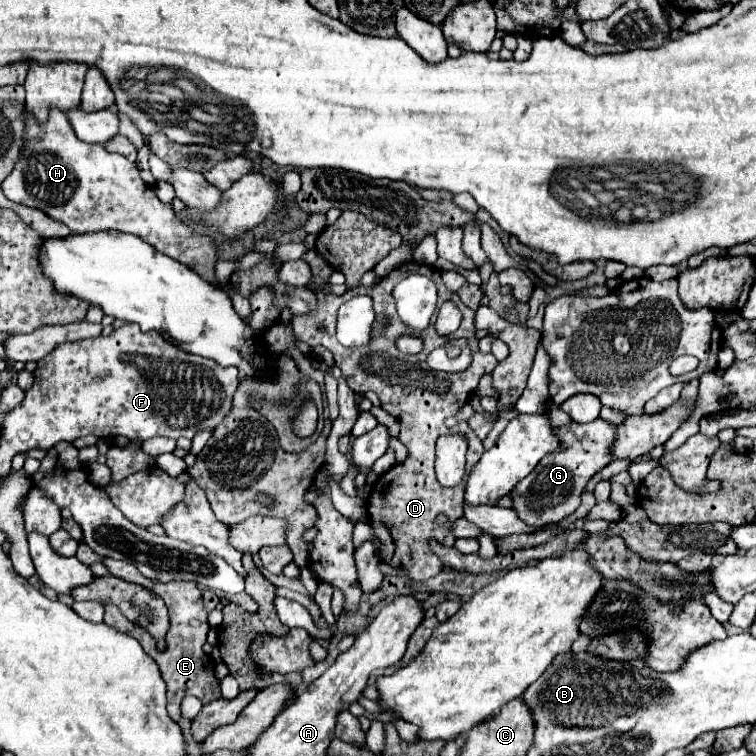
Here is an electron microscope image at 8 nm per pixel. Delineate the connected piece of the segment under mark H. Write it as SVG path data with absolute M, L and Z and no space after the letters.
M51 108L49 116L45 122L37 122L29 110L23 110L23 122L25 122L25 136L23 136L23 148L21 148L21 158L17 160L13 172L5 178L3 182L3 192L11 202L39 208L53 220L59 220L61 224L69 226L73 234L89 234L89 232L101 232L101 230L117 230L117 232L127 232L127 234L137 234L141 240L149 242L155 250L161 250L163 254L191 266L199 276L209 280L211 284L217 284L215 280L215 262L217 262L217 248L213 242L205 236L199 236L191 232L189 226L179 222L173 214L171 204L159 202L155 196L155 188L145 184L139 178L139 168L129 162L121 154L111 154L99 144L87 144L81 142L75 134L73 128L67 122L67 114Z

